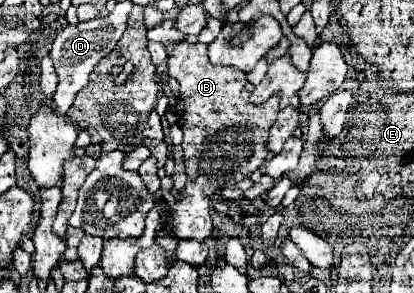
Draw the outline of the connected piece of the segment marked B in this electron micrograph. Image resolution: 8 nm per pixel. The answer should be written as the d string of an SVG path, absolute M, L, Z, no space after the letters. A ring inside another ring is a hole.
M177 43L173 53L167 59L167 73L169 77L177 79L181 85L179 97L177 97L177 125L183 129L183 159L185 159L185 169L187 169L187 185L183 187L183 201L171 205L167 209L167 223L175 231L179 239L197 239L205 241L211 237L213 223L211 223L211 197L227 187L233 185L255 169L261 169L267 161L267 135L269 127L275 123L277 113L279 113L279 97L271 97L269 103L265 105L249 105L249 93L253 91L253 85L247 81L245 73L233 69L233 67L217 67L211 65L207 59L207 45L203 43Z

